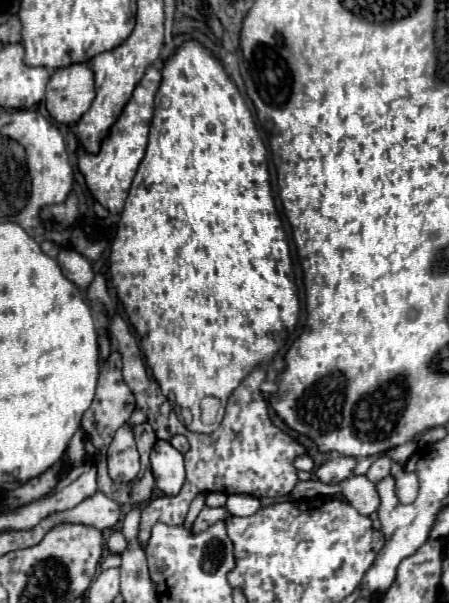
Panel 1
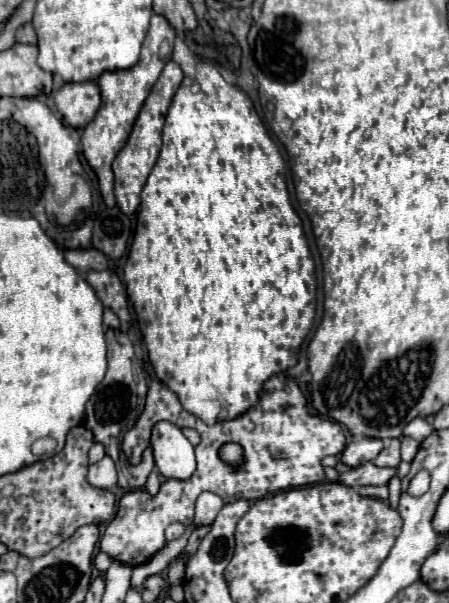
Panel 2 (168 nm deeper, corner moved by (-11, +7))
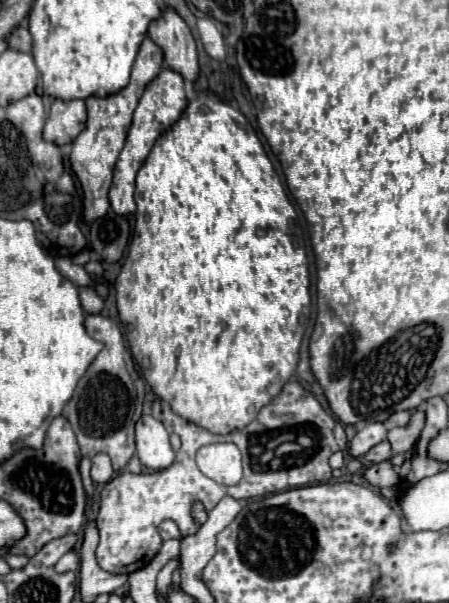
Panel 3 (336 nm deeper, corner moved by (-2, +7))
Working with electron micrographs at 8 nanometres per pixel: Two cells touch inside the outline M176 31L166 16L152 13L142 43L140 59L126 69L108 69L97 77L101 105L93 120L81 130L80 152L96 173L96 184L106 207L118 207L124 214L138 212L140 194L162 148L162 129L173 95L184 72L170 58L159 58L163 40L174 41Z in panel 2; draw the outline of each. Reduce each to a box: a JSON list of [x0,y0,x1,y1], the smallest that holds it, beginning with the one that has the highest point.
[[80,13,176,207],[112,58,184,215]]

